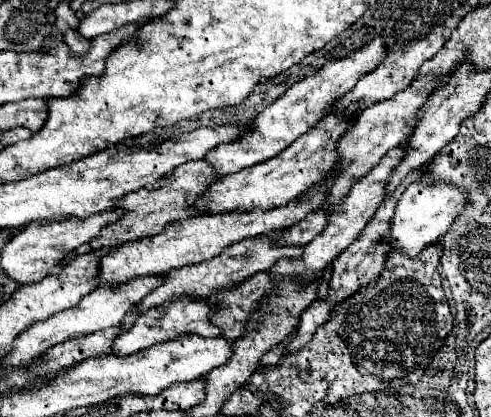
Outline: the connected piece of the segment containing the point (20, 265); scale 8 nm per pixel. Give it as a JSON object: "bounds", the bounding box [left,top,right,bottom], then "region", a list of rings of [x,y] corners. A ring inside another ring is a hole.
{"bounds":[2,209,124,283],"region":[[[124,209],[104,211],[98,215],[90,215],[86,219],[62,219],[52,223],[32,223],[26,229],[22,229],[18,235],[10,239],[10,243],[2,251],[2,269],[16,279],[18,283],[32,283],[42,281],[50,275],[50,269],[54,265],[60,265],[72,251],[76,251],[80,245],[90,243],[90,239],[98,237],[98,231],[110,223],[116,223],[124,215]]]}

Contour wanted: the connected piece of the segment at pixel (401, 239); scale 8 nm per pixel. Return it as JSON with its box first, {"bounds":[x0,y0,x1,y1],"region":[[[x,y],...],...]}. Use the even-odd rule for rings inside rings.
{"bounds":[392,183,468,257],"region":[[[412,183],[402,193],[396,205],[396,215],[392,223],[392,247],[408,253],[410,257],[418,257],[424,247],[436,243],[442,235],[448,233],[452,221],[464,211],[466,205],[468,205],[468,193],[456,185]]]}

